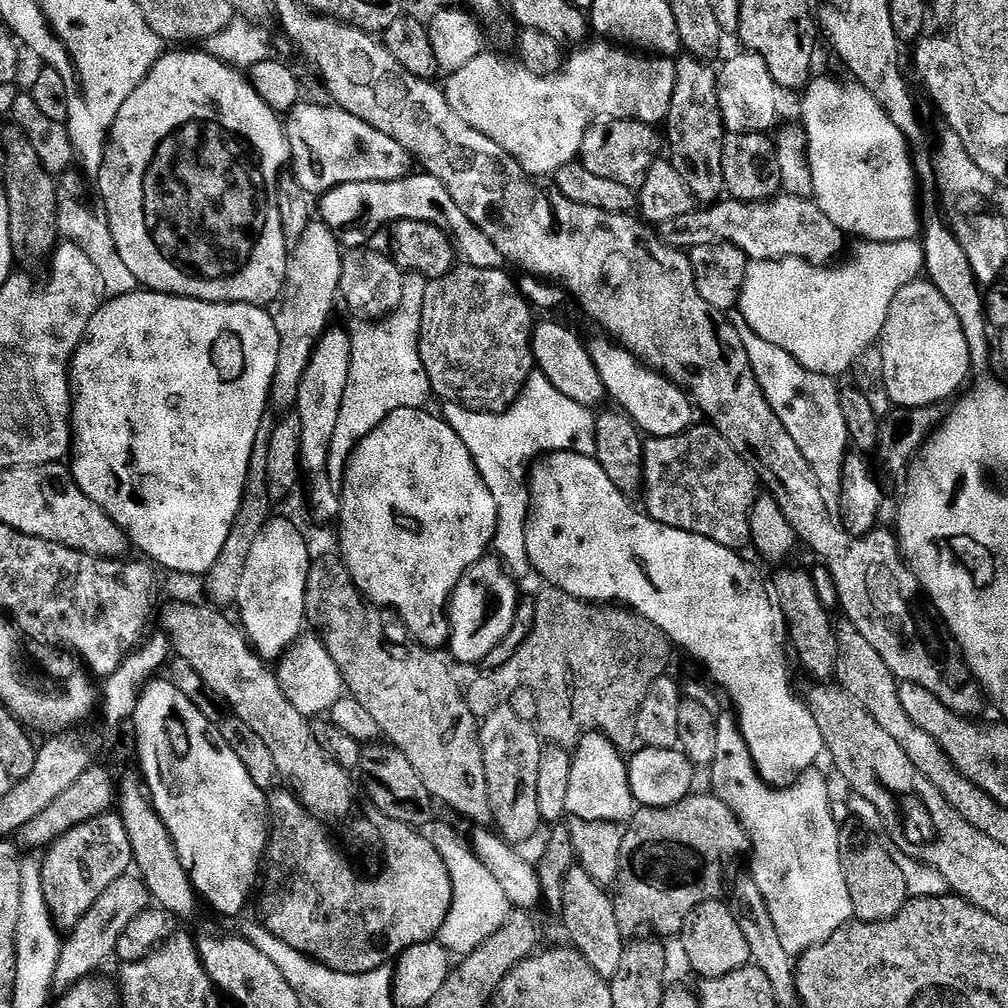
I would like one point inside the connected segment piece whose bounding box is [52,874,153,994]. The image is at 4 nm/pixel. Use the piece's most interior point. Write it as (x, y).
(93, 941)

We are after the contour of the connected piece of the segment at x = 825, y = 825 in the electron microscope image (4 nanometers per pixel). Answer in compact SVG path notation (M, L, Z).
M731 711L722 715L719 713L715 719L716 745L713 761L708 765L709 791L731 810L749 837L751 855L756 856L754 868L757 872L754 876L753 889L757 897L766 904L771 903L771 900L776 899L778 895L784 901L782 906L772 904L769 907L771 922L780 938L783 950L791 958L798 958L810 949L824 944L854 916L839 858L840 828L830 812L828 782L822 769L818 768L804 772L797 777L796 784L787 788L772 787L757 774L735 713Z

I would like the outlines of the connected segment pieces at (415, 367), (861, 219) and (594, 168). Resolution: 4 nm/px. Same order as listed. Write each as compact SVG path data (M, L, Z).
M395 311L386 317L373 322L358 324L349 339L349 370L346 392L343 395L342 407L338 414L338 422L331 435L330 454L327 462L328 480L334 486L341 485L353 449L360 443L361 438L372 429L376 429L392 413L400 409L425 407L426 400L431 397L429 380L420 358L420 328L421 314L419 311L412 316L400 316Z
M813 77L802 92L812 198L844 234L861 241L915 240L922 230L910 148L889 114L861 84Z
M614 121L595 124L582 140L578 162L588 174L632 186L655 163L662 148L659 133L649 124L636 121Z

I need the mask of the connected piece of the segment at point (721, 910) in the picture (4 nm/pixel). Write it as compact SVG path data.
M717 898L698 905L686 918L684 929L678 937L679 943L684 943L684 956L688 959L689 966L704 980L722 978L731 971L743 968L751 958L741 921L736 920L722 901L723 899Z

